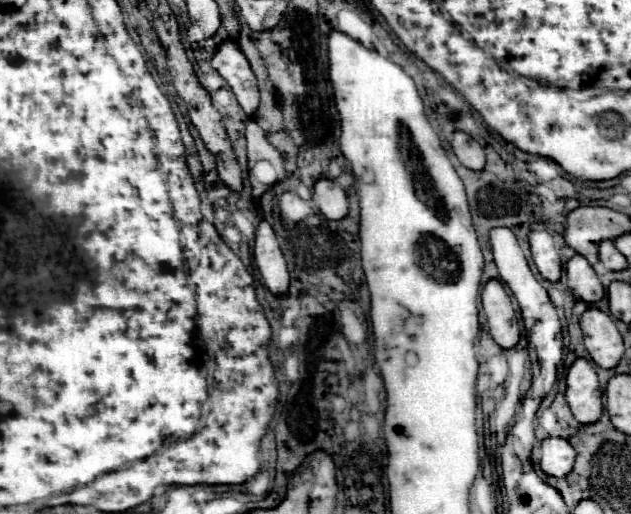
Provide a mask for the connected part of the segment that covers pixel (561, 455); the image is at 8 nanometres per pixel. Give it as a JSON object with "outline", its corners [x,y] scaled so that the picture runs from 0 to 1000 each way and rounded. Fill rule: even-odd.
{"outline":[[[867,852],[857,860],[857,914],[870,926],[899,926],[911,899],[911,875],[895,852]]]}

